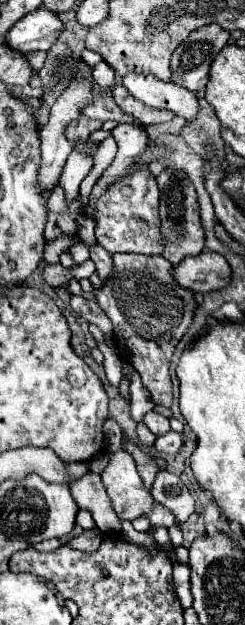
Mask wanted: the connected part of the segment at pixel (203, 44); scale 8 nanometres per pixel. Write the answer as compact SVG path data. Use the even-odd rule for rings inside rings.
M217 24L201 26L189 34L189 38L173 52L171 82L185 86L191 92L201 92L209 82L209 68L217 52L229 40L229 32Z

